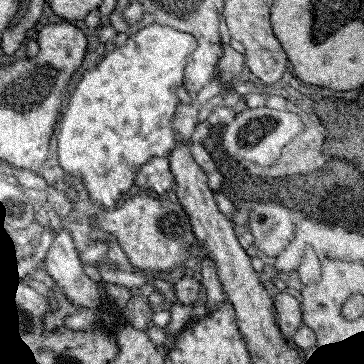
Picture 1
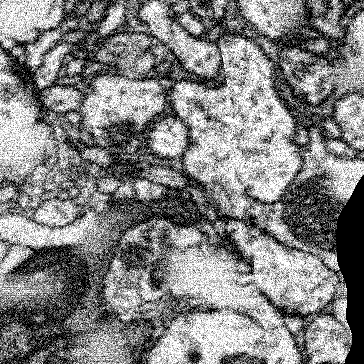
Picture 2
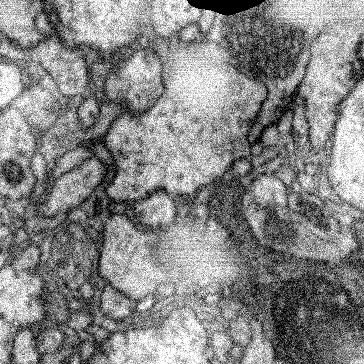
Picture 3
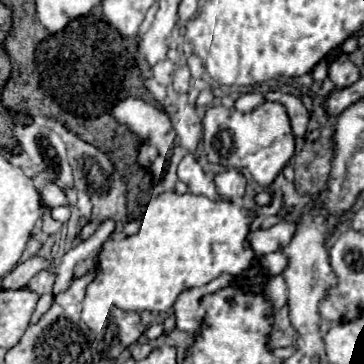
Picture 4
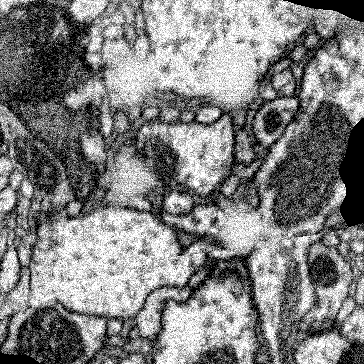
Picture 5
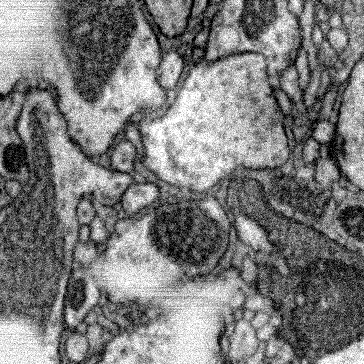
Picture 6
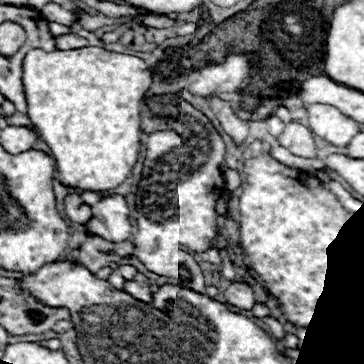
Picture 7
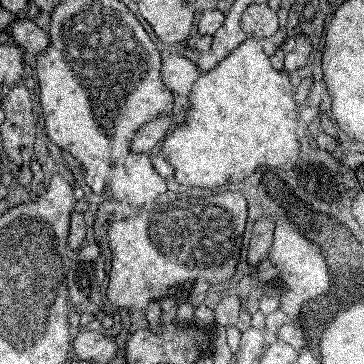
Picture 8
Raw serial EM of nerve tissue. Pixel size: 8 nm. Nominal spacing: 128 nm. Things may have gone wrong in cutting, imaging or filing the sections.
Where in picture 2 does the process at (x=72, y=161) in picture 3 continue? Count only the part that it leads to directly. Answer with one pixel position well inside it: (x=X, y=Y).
(x=189, y=24)

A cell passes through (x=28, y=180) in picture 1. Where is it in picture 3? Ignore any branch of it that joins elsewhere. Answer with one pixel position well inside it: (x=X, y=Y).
(x=71, y=191)

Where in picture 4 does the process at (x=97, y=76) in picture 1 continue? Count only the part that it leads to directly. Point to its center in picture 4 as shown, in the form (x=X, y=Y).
(x=175, y=240)

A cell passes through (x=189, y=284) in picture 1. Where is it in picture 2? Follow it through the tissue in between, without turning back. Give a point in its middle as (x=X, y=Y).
(x=60, y=99)

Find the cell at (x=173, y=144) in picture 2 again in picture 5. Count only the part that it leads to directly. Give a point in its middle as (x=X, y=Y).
(x=178, y=202)

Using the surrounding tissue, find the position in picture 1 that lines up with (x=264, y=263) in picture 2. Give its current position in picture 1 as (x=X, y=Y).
(x=252, y=6)

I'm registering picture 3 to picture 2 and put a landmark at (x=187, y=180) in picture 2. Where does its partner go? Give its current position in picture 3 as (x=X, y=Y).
(x=198, y=186)

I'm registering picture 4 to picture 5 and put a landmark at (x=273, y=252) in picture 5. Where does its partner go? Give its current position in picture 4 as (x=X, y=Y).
(x=301, y=242)

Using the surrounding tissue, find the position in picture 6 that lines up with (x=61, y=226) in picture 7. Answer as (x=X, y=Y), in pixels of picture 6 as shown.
(x=111, y=147)

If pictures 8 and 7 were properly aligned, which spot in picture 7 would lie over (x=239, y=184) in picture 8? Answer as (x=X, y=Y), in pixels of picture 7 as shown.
(x=151, y=123)

